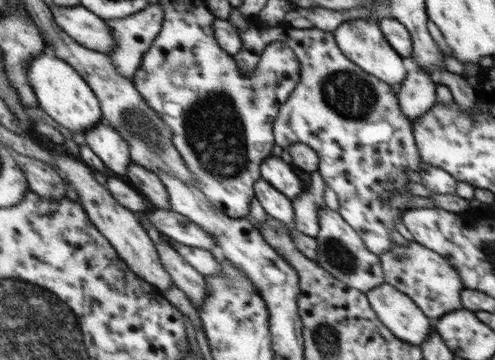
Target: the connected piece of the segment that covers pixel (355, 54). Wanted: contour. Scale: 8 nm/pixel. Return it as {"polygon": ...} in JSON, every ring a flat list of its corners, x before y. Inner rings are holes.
{"polygon":[[378,18,350,20,340,24,332,34,338,48,348,60,354,62,364,72,378,77,378,80,386,82,392,89,398,91,402,80,407,75,403,58,390,47,378,22,380,22]]}

